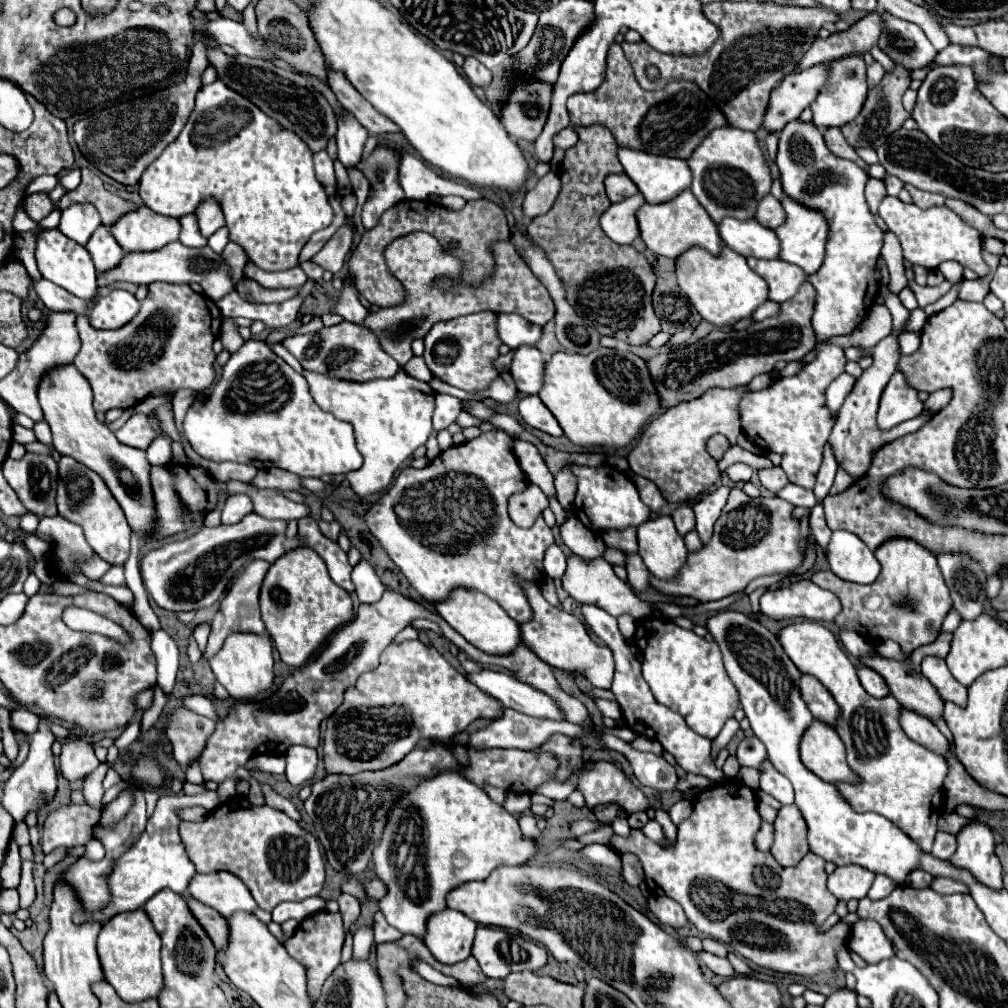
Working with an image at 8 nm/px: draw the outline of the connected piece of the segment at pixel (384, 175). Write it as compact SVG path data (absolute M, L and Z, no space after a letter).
M376 146L370 158L360 162L358 168L374 188L374 198L366 200L362 208L362 224L366 230L372 230L380 222L380 216L398 202L396 196L404 196L402 188L398 188L398 156L390 148Z

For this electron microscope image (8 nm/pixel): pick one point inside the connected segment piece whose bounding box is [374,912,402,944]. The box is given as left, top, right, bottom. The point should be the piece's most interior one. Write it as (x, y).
(383, 931)

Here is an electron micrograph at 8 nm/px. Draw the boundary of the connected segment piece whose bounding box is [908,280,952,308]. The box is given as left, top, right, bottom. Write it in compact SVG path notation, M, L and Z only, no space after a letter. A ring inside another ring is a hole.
M912 280L912 282L908 282L908 286L914 290L916 300L918 300L918 306L920 306L920 308L926 308L928 304L932 304L932 302L936 302L940 296L944 296L944 294L950 290L952 284L950 284L948 280L944 280L940 286L930 288L930 286L918 286L918 284Z

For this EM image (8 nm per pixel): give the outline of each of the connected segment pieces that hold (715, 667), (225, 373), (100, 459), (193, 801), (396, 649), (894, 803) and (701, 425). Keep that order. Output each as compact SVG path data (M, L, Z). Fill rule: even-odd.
M668 618L638 620L634 644L644 658L642 676L660 704L682 714L694 732L716 738L724 722L740 708L740 692L724 668L718 644L680 628Z
M250 340L238 352L230 356L222 368L220 380L212 386L212 394L206 402L194 402L182 422L184 436L190 446L208 460L214 462L244 462L256 468L274 466L298 476L320 478L324 474L348 474L362 466L362 454L356 448L352 426L318 408L312 400L306 378L294 372L282 358L278 358L266 342Z
M70 364L56 368L44 376L38 392L40 406L44 410L44 420L52 430L52 444L62 456L72 456L76 462L84 464L92 472L96 472L120 508L126 514L126 520L138 540L148 544L154 536L156 528L156 502L150 486L150 462L146 458L146 450L138 450L132 446L124 446L116 440L116 436L106 428L106 424L96 420L92 408L92 390L86 378Z
M208 790L204 794L198 796L166 796L162 794L158 798L158 804L154 808L154 814L148 818L146 830L142 832L140 840L124 854L118 858L108 884L112 890L112 902L110 908L106 908L106 912L94 912L92 916L100 922L106 922L108 918L112 918L118 912L126 912L126 910L138 910L146 904L148 898L152 898L156 892L170 888L178 894L186 894L190 880L196 874L196 866L194 862L188 858L186 854L186 846L178 834L178 826L180 826L180 816L178 812L182 808L188 808L195 805L200 805L207 812L212 812L220 806L221 802L216 792Z
M420 640L390 644L380 658L380 666L362 674L358 682L344 692L344 702L338 706L334 716L328 718L328 726L324 734L324 766L328 774L342 772L352 776L354 772L362 772L362 770L386 768L402 760L402 756L414 750L414 746L422 738L446 740L458 732L464 732L470 726L470 722L474 722L480 716L498 718L502 714L502 704L498 704L492 696L488 696L478 686L474 686L464 674L460 674L448 662L444 664L436 662L436 660L444 660L438 652L424 654L424 650L436 650L436 648Z
M794 622L794 624L788 624L780 630L778 640L784 646L786 654L790 656L790 660L798 666L798 670L802 674L810 674L810 676L818 678L830 690L830 694L834 696L834 700L840 706L836 732L842 738L842 742L846 744L850 768L862 776L860 786L838 784L842 796L846 796L846 800L850 800L850 804L854 804L854 808L858 808L858 812L876 812L876 814L888 818L902 832L906 832L910 838L914 838L918 844L922 844L924 850L930 850L934 844L934 836L938 832L938 818L944 812L944 808L942 808L942 804L944 804L942 782L950 770L948 760L942 756L934 756L932 752L926 752L926 748L922 748L920 744L914 744L914 740L910 740L906 736L906 732L900 726L902 706L894 696L890 696L888 700L878 700L878 698L872 698L862 688L854 664L842 652L834 634L828 628L824 628L818 622Z
M738 386L738 388L710 388L706 394L702 394L696 400L690 402L682 402L674 408L668 408L666 412L660 412L644 430L638 446L630 452L628 456L628 464L630 468L638 474L644 476L648 480L652 480L662 496L670 502L670 504L686 504L692 502L694 498L698 498L700 494L704 494L706 490L710 490L718 480L720 480L720 468L718 468L718 460L714 460L708 450L706 450L706 442L710 436L714 434L723 434L728 438L730 446L736 444L738 436L742 434L742 424L740 424L740 400L748 394L748 386Z

